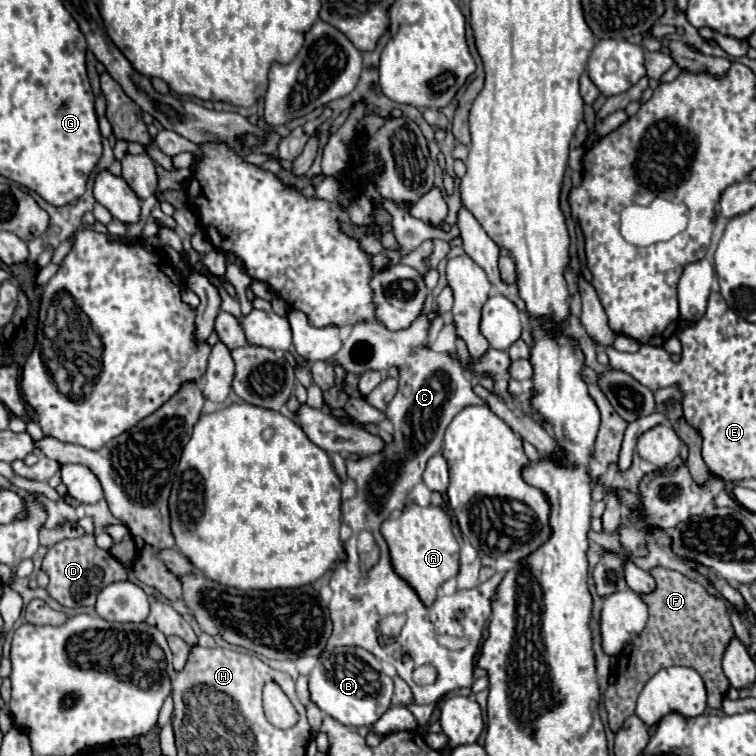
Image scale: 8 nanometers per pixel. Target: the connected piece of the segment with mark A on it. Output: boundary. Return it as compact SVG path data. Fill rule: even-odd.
M408 505L398 519L386 519L380 527L388 547L396 573L406 579L424 605L432 605L438 587L458 573L460 545L452 533L452 523L442 507Z

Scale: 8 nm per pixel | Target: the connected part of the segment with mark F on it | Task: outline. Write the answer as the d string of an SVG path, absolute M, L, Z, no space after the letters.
M656 567L650 573L656 579L656 591L650 595L642 595L648 605L650 619L638 639L632 641L630 649L620 653L616 667L616 683L610 685L604 693L608 723L612 731L618 731L636 709L636 699L644 687L644 683L656 675L660 669L682 665L692 667L704 679L708 701L712 709L720 709L728 691L728 679L722 671L722 657L728 643L734 637L734 627L730 621L728 605L716 595L708 593L700 583L688 579L686 575L670 569Z

